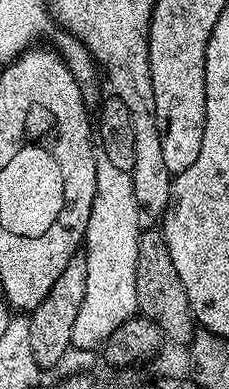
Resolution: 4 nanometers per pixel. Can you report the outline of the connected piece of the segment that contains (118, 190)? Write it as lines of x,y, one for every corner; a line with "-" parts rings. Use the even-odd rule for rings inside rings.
102,151
96,152
97,191
93,195
93,211
89,211
89,227
85,238
85,256
89,275
85,278
85,300
81,302
81,311
77,311
77,320
71,328
71,343
77,350
98,350
107,337
125,323
125,319
139,313
137,303
137,243
141,232
139,217
141,210
137,203
137,195
133,195
133,179
130,173
120,171

